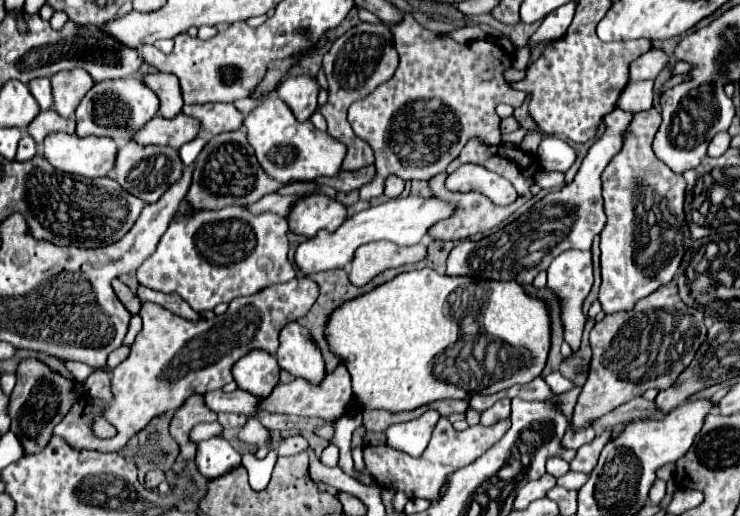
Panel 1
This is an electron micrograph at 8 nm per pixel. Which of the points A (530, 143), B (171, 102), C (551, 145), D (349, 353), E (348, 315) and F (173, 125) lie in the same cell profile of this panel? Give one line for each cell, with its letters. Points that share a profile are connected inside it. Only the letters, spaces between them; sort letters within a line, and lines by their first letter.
A
B
C
D E
F

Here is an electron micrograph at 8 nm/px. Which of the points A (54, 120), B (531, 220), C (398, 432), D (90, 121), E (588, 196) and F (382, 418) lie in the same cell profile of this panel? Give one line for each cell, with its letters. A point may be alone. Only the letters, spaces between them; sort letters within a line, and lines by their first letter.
A
B E
C
D
F

